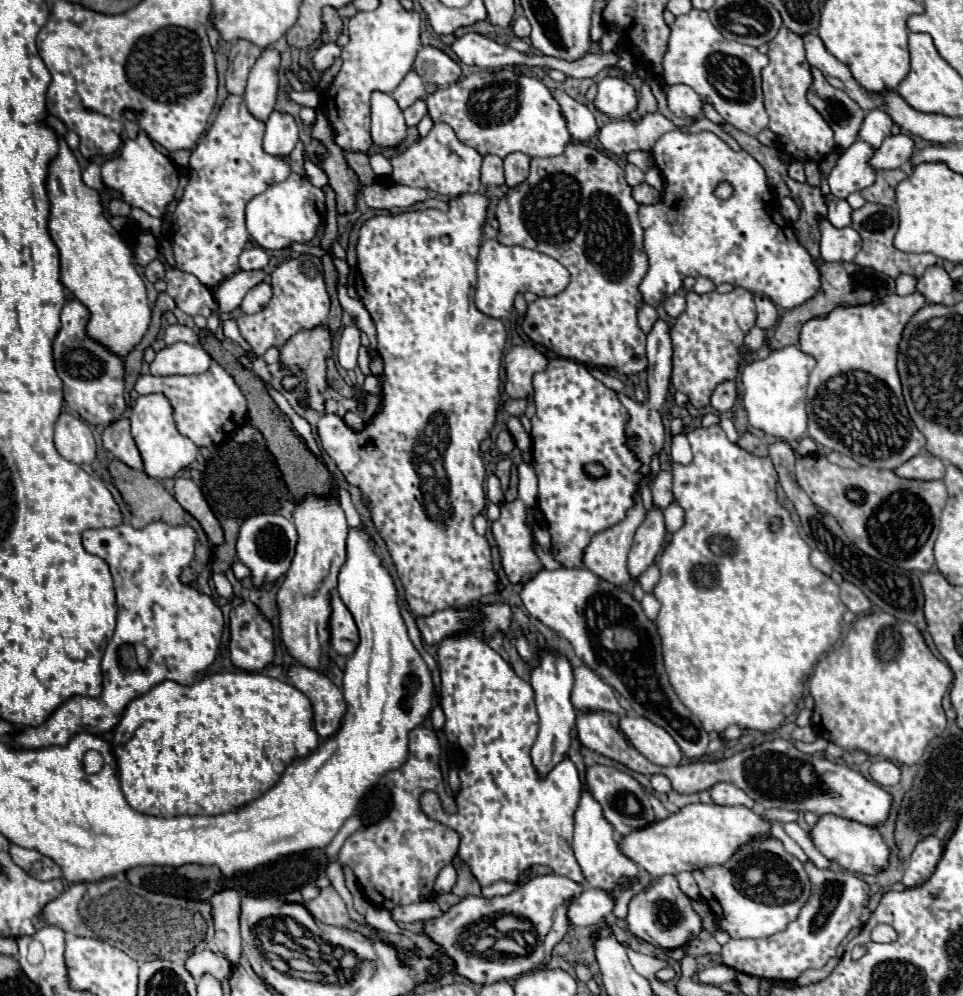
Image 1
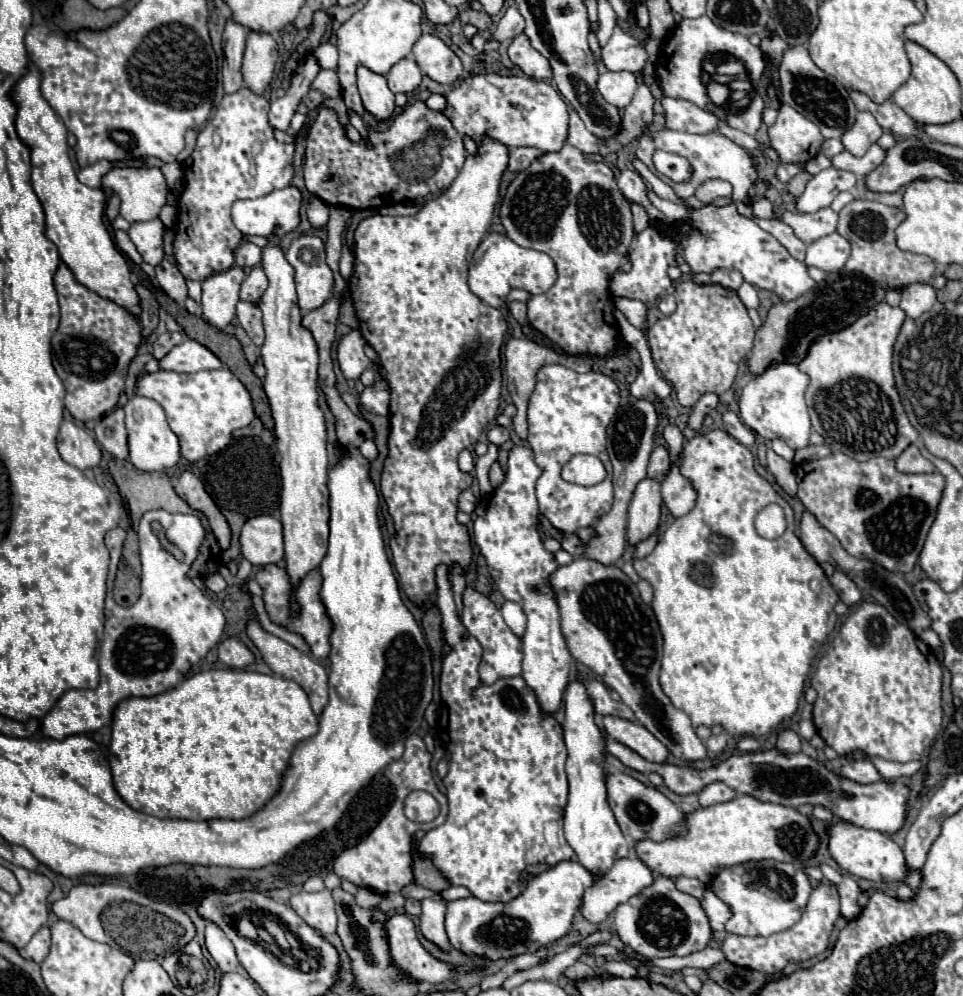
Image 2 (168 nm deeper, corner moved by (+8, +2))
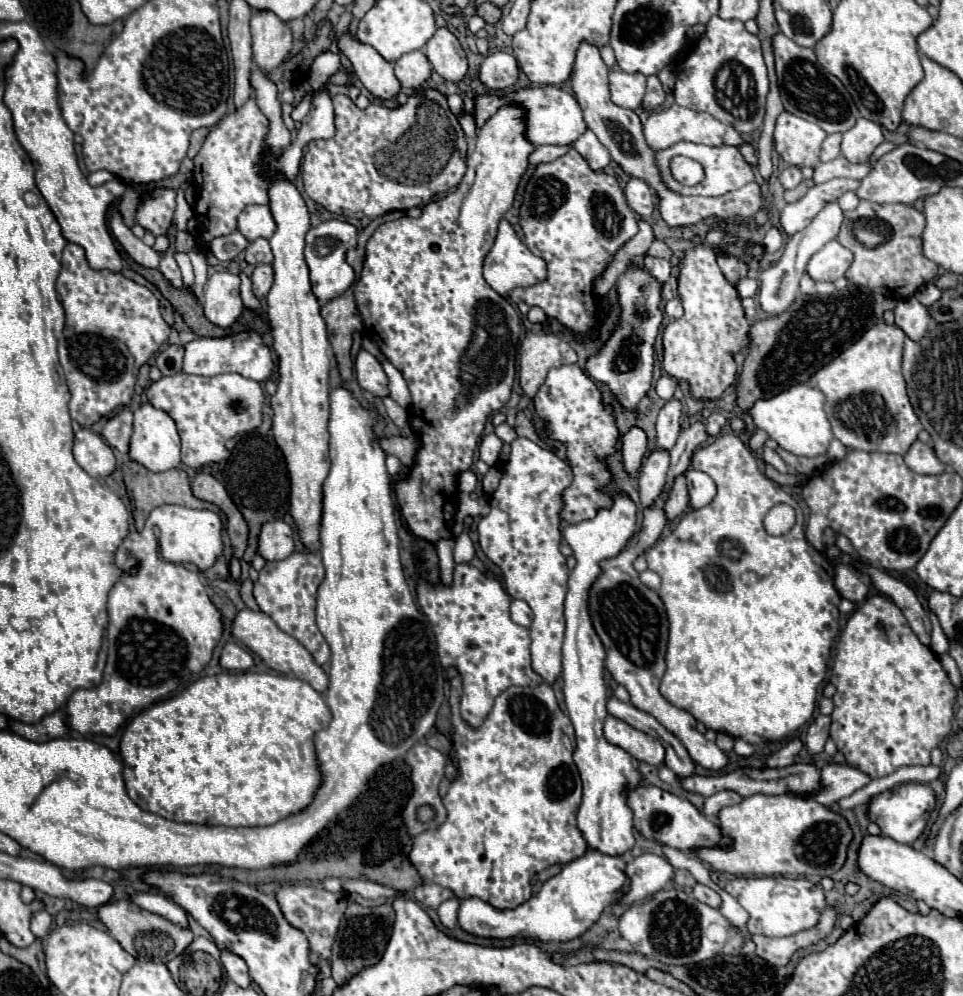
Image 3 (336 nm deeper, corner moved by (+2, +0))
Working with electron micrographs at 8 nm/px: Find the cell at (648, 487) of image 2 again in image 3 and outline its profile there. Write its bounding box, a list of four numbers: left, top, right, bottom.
[638,449,668,507]

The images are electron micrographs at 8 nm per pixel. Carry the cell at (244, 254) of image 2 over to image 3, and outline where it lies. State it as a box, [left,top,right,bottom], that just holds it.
[246,239,274,265]

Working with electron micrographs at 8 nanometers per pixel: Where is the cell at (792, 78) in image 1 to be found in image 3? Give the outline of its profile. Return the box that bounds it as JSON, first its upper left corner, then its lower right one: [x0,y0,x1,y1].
[774,111,826,167]

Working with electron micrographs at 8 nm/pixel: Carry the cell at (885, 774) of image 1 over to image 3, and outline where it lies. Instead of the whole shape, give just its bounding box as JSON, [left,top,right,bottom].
[814,763,870,807]

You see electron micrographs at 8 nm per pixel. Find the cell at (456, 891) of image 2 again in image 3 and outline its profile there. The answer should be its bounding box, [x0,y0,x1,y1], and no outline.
[414,883,456,909]

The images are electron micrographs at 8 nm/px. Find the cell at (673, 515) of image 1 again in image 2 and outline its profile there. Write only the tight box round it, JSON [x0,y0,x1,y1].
[662,459,696,517]

